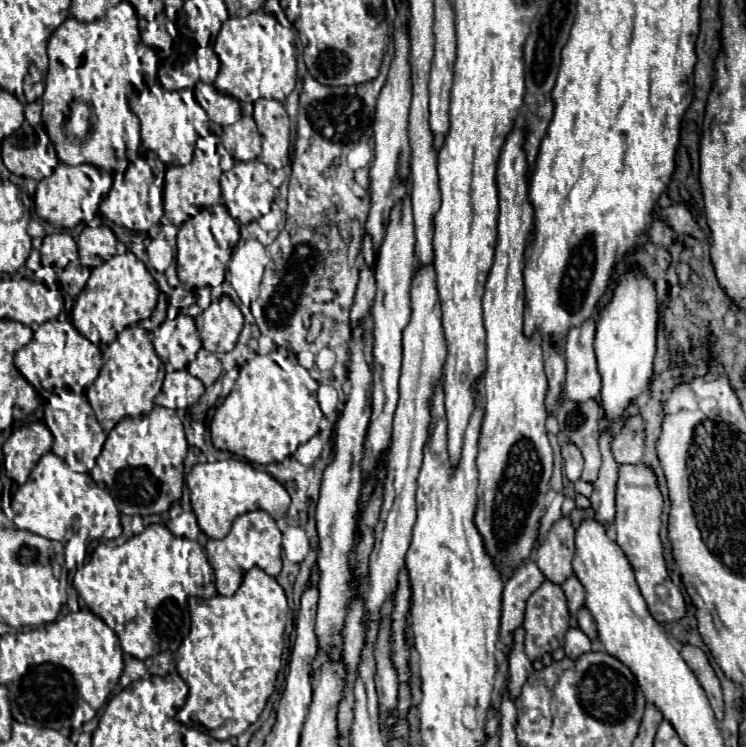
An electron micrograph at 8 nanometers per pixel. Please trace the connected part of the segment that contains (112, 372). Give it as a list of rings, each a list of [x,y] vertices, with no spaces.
[[[130,326],[104,350],[104,364],[100,376],[86,389],[87,399],[95,416],[108,434],[122,418],[148,414],[154,408],[154,398],[158,396],[164,380],[164,368],[154,352],[150,334],[140,326]]]

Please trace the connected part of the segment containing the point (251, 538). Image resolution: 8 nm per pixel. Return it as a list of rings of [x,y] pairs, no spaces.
[[[254,510],[238,516],[222,540],[208,540],[206,544],[206,554],[208,562],[214,568],[214,578],[216,578],[216,590],[222,596],[232,596],[244,574],[258,566],[262,568],[268,576],[278,576],[282,570],[282,534],[276,526],[276,520],[264,512],[264,510]]]

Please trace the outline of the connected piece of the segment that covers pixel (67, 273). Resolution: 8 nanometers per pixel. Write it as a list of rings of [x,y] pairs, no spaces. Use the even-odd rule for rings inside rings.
[[[75,260],[68,264],[68,268],[64,268],[64,272],[61,272],[59,285],[64,292],[76,298],[84,290],[88,276],[90,276],[90,270],[82,266],[79,260]]]

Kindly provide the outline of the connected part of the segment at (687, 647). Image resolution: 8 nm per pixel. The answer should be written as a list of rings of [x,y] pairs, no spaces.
[[[684,644],[682,650],[680,650],[684,662],[692,668],[692,672],[696,674],[698,682],[702,684],[702,688],[706,690],[708,694],[708,700],[710,700],[710,706],[716,714],[716,720],[720,722],[722,716],[724,716],[724,700],[722,700],[722,686],[720,686],[720,680],[716,678],[706,654],[698,648],[698,646],[692,646],[692,644]]]

